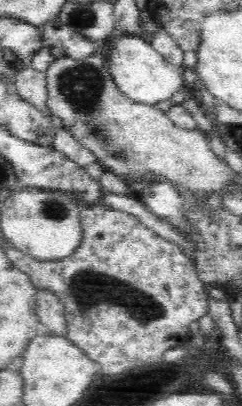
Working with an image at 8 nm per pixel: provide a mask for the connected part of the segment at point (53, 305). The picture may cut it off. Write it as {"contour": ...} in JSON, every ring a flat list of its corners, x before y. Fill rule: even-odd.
{"contour":[[38,290,36,293,36,316,42,324,41,330,54,336,64,335,66,321,63,315,62,303,47,290]]}

